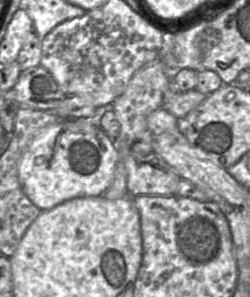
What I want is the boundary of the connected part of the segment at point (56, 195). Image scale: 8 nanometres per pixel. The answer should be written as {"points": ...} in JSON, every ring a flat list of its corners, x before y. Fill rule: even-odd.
{"points":[[97,119,60,120,40,129,22,155,18,178,27,198,41,211,77,197,101,196,111,185,119,153,111,139,98,125]]}

